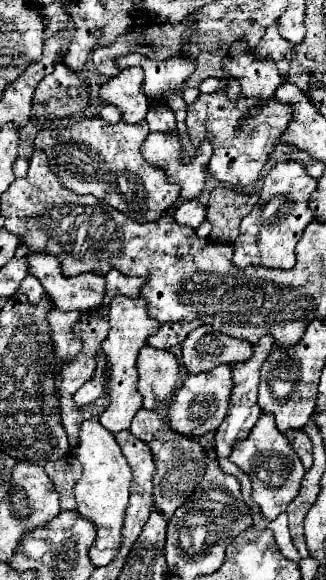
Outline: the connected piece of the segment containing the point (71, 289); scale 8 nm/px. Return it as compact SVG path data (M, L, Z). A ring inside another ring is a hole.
M28 253L28 273L34 275L58 309L90 311L104 299L104 277L82 273L80 277L64 277L56 257L46 253Z

